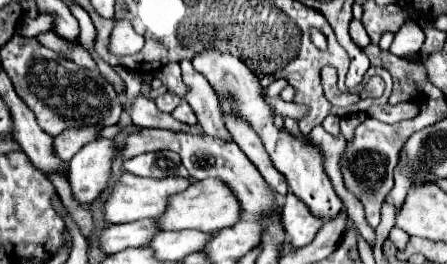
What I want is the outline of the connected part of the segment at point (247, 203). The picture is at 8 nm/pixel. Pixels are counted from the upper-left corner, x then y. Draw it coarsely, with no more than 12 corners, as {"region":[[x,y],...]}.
{"region":[[140,128],[118,154],[176,152],[196,180],[218,178],[248,218],[278,198],[234,142]]}

